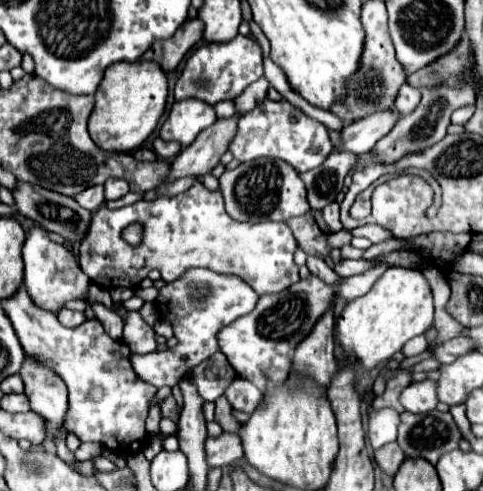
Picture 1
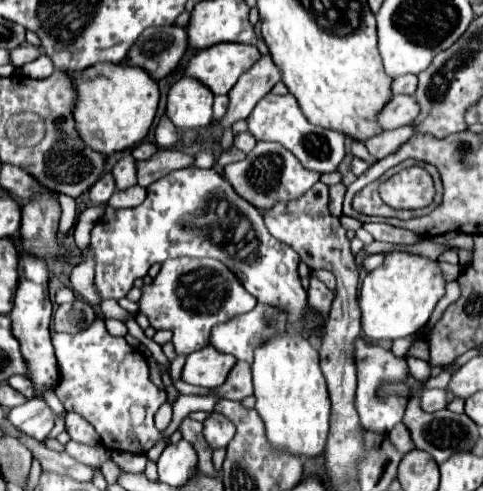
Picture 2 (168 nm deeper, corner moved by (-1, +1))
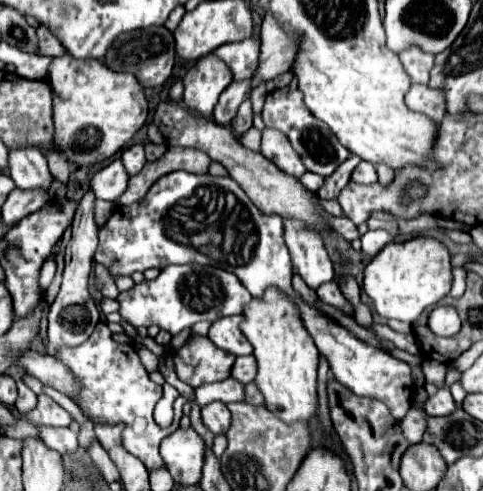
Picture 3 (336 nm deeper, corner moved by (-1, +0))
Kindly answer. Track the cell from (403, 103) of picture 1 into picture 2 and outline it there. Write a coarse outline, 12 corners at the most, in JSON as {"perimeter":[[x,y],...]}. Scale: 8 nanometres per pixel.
{"perimeter":[[417,76],[393,80],[393,94],[413,96]]}

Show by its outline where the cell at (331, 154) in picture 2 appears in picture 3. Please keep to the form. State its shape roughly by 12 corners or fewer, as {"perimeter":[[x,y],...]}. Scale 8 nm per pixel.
{"perimeter":[[297,77],[267,93],[263,121],[305,169],[327,177],[351,155],[307,109]]}

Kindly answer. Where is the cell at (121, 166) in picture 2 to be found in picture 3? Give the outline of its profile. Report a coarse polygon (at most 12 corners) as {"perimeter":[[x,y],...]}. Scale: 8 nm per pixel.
{"perimeter":[[143,143],[127,147],[121,153],[125,169],[131,175],[143,169]]}

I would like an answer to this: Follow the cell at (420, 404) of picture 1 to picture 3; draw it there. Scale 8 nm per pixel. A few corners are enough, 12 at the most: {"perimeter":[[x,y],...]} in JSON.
{"perimeter":[[439,389],[423,407],[431,417],[453,413],[457,403],[449,389]]}

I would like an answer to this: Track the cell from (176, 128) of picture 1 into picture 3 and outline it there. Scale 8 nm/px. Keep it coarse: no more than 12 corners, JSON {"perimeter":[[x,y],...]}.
{"perimeter":[[213,53],[183,77],[183,101],[209,117],[217,97],[233,81]]}

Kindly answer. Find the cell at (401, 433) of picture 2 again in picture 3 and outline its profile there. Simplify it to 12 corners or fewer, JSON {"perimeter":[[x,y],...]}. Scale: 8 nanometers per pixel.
{"perimeter":[[413,405],[401,429],[409,443],[419,443],[427,429],[427,413]]}

